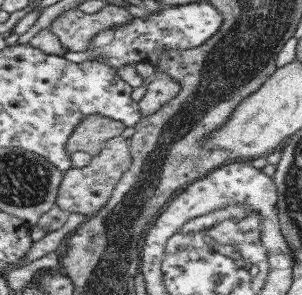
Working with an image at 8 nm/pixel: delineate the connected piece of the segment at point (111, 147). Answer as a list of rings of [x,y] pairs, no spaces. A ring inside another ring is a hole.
[[[122,135],[109,139],[99,154],[96,154],[87,166],[64,171],[61,184],[58,186],[56,206],[63,210],[91,215],[103,208],[123,173],[131,166],[131,153],[129,139]]]

